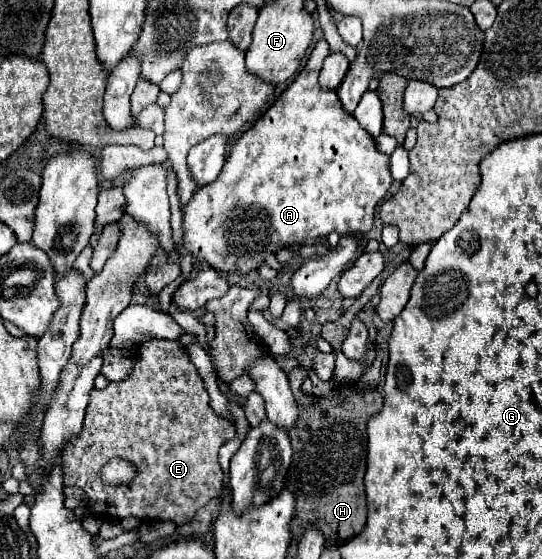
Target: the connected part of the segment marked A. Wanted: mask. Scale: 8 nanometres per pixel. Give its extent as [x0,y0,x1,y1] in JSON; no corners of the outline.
[183,39,391,273]

